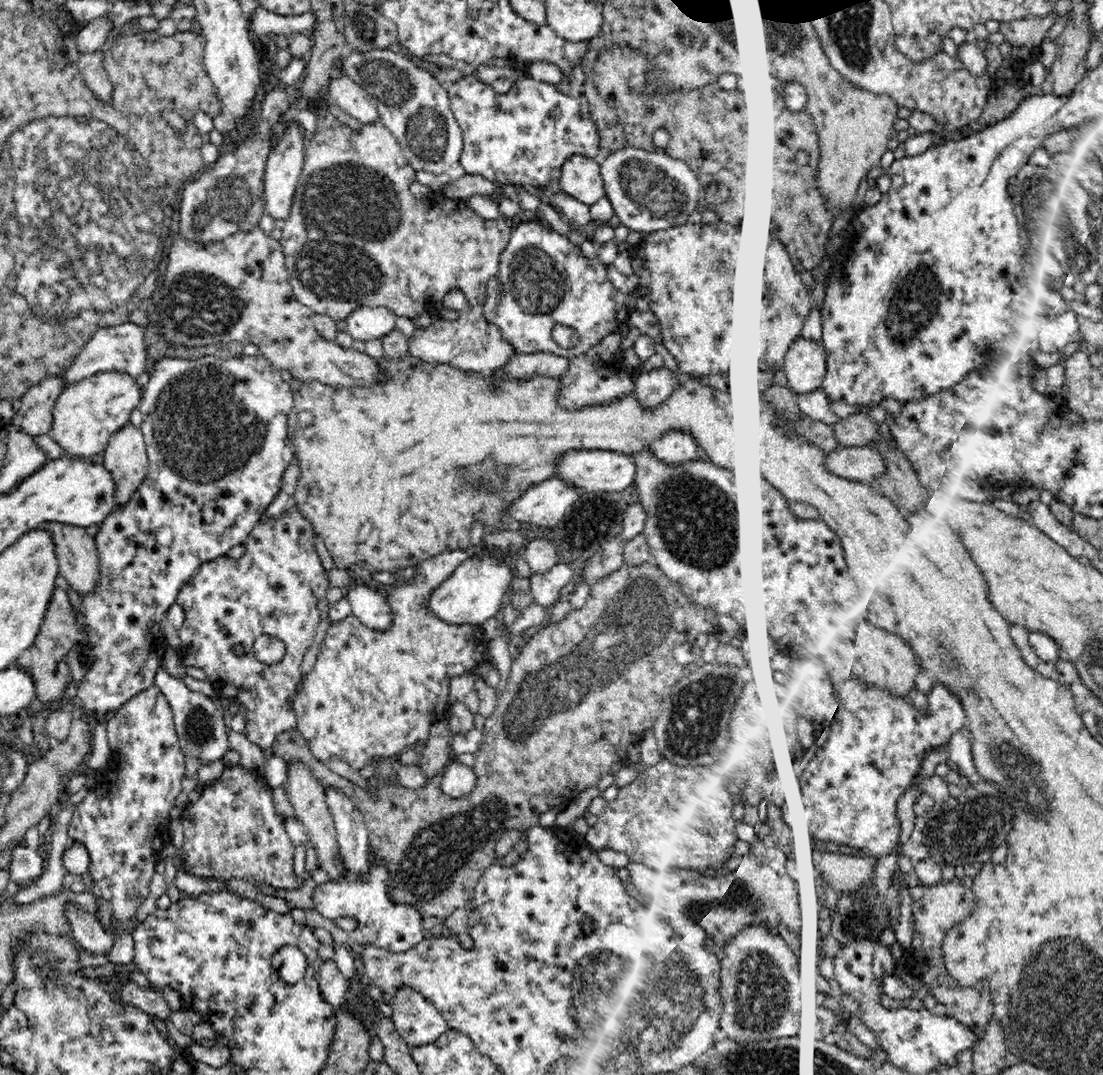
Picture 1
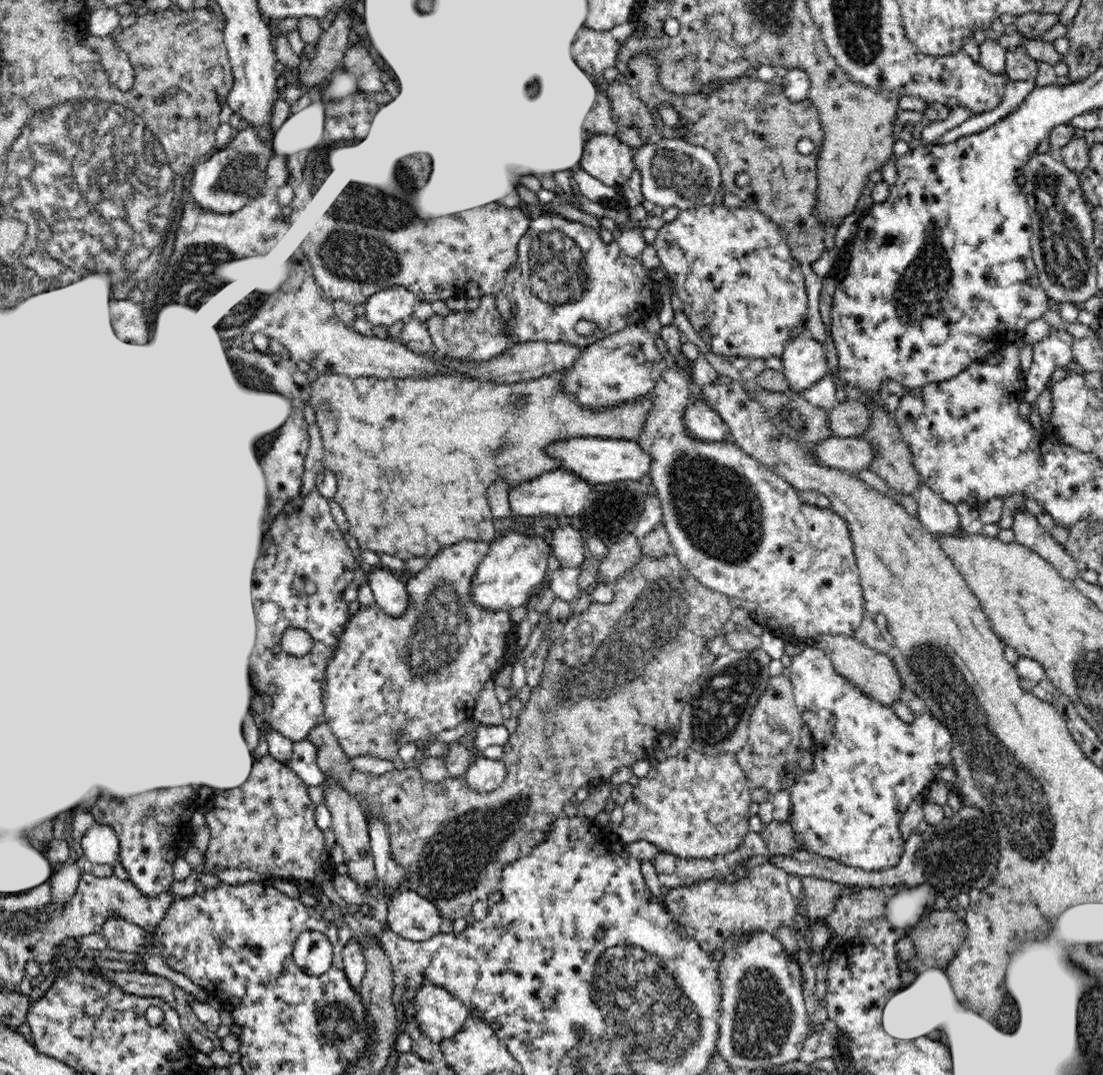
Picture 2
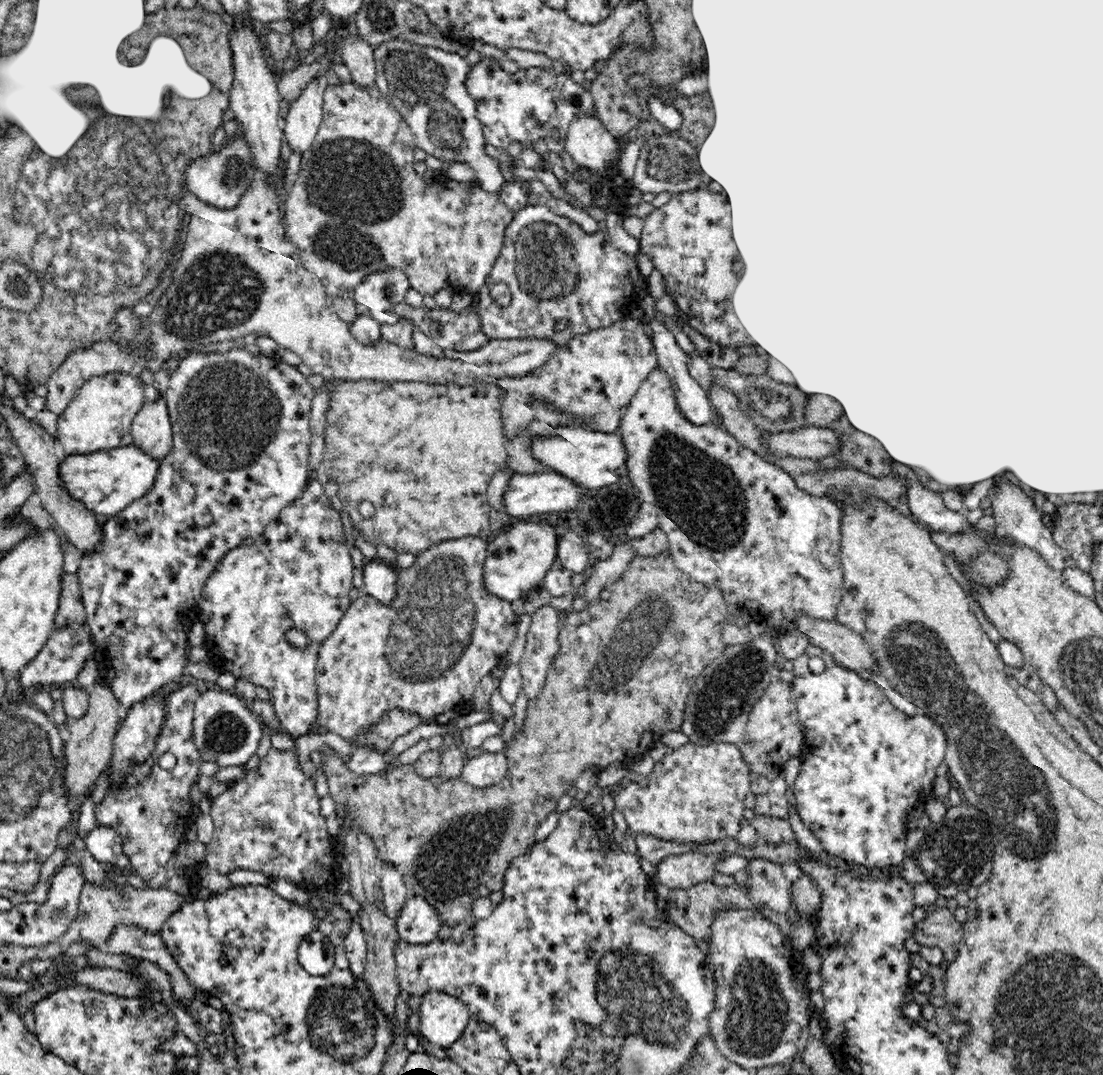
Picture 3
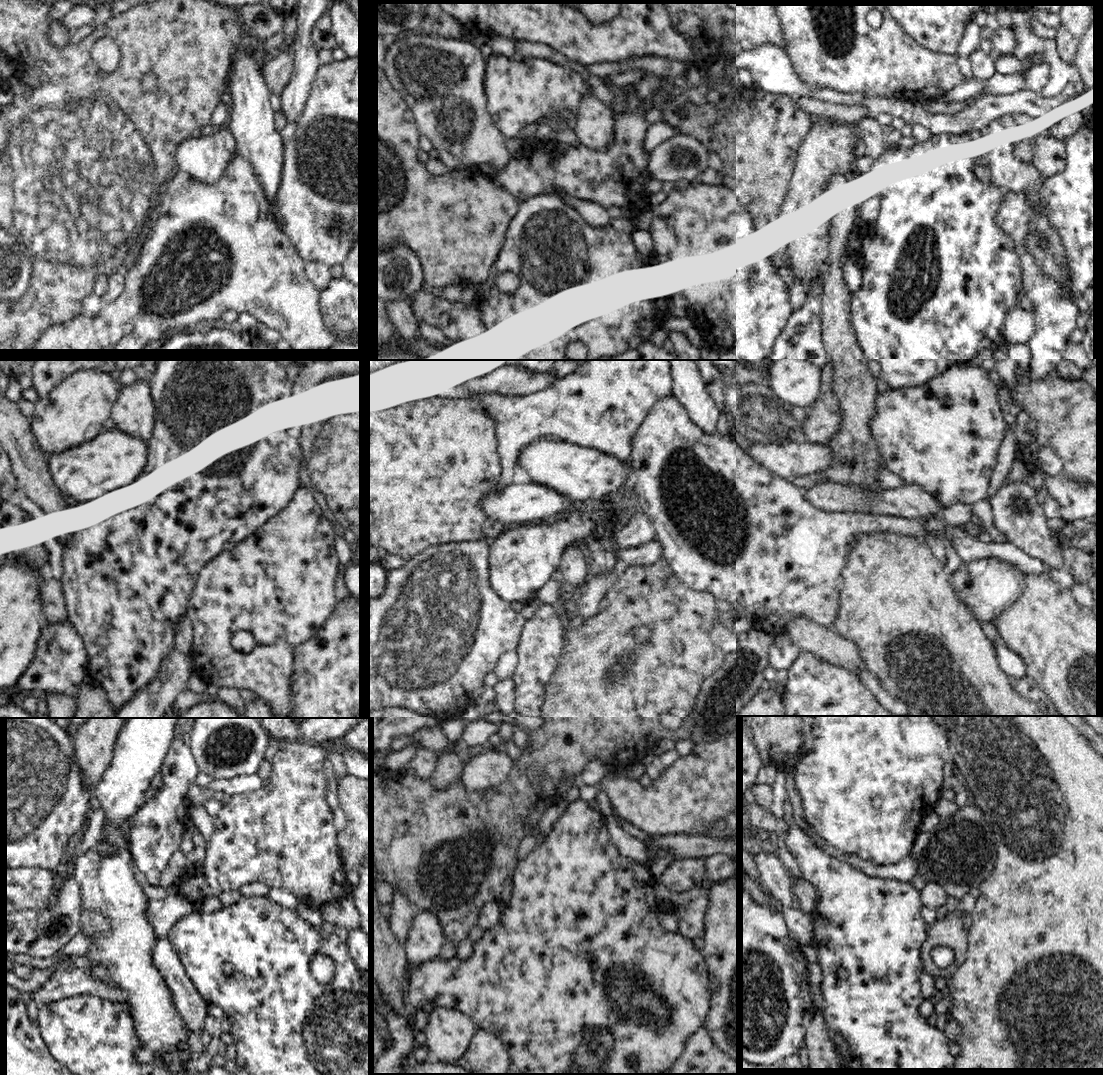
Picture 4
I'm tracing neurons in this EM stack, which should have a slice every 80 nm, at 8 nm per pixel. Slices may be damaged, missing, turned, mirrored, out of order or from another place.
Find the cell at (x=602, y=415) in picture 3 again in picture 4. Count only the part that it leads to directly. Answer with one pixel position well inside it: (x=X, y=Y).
(x=600, y=405)

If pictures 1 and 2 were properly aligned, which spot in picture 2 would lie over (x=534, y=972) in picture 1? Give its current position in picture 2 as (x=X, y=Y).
(x=555, y=963)

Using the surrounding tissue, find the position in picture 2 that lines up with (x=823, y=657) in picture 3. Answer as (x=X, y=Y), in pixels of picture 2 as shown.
(x=823, y=659)

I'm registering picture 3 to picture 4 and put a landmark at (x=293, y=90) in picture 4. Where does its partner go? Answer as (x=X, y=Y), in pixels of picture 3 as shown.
(x=302, y=110)

